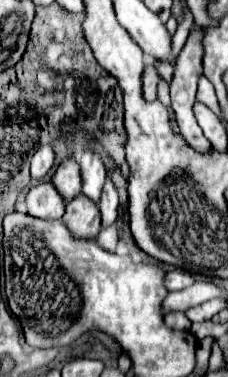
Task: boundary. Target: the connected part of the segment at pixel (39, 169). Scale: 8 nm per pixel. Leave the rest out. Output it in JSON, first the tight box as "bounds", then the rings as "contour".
{"bounds":[32,146,54,180],"contour":[[[42,146],[32,158],[32,178],[42,180],[50,172],[52,164],[54,164],[54,150],[52,150],[52,146]]]}

